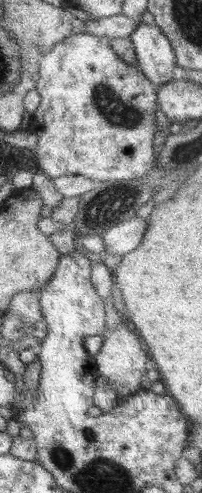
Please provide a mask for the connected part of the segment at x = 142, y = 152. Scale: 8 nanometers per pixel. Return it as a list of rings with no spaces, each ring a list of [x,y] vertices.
[[[80,33],[66,37],[38,60],[39,79],[35,88],[41,102],[33,113],[32,129],[38,135],[34,165],[52,180],[80,175],[94,182],[128,181],[144,177],[154,166],[157,92],[160,87],[143,73],[126,65],[105,37]]]

